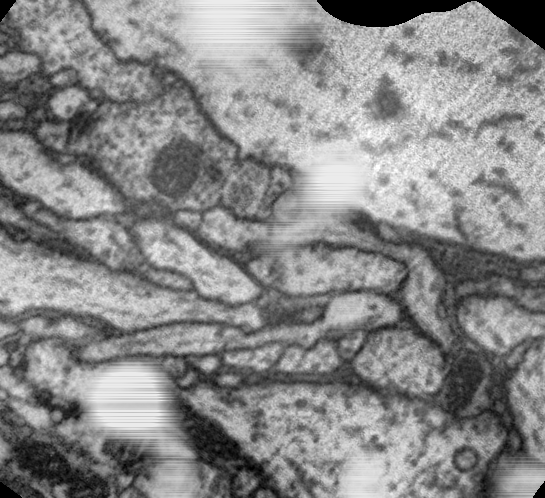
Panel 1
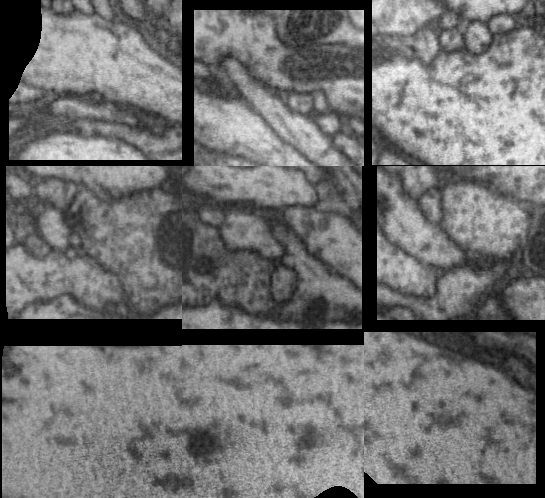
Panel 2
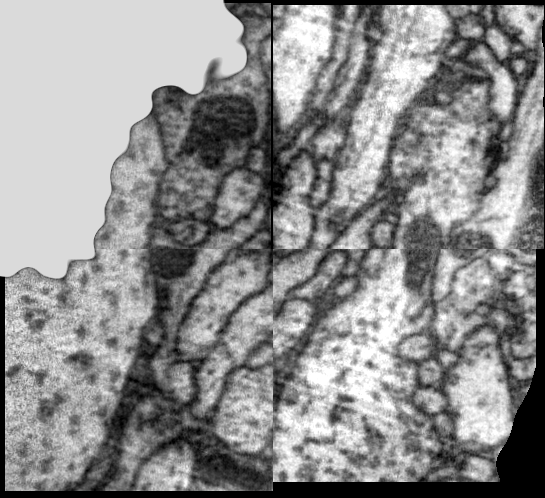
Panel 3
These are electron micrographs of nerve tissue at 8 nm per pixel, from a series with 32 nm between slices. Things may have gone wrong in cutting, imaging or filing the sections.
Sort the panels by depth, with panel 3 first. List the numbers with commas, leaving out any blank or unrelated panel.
3, 2, 1

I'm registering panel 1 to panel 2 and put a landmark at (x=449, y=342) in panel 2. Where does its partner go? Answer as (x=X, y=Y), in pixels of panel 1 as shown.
(x=467, y=254)

